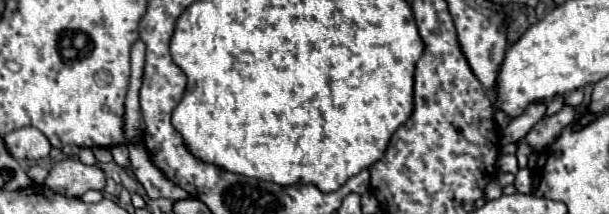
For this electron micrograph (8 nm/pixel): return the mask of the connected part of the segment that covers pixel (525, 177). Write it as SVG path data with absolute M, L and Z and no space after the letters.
M522 168L522 170L516 174L514 186L516 186L516 190L518 190L518 192L522 192L522 194L530 194L530 192L532 192L532 178L530 178L530 168Z

